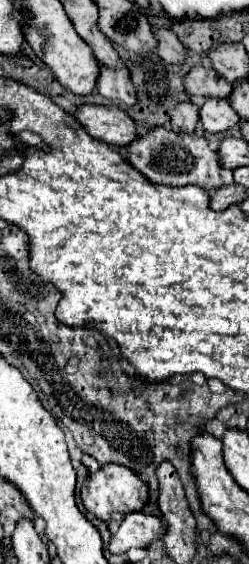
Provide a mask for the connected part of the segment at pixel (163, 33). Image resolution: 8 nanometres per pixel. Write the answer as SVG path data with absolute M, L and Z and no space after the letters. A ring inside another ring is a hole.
M156 28L156 40L158 40L158 56L168 64L180 64L184 60L184 46L178 40L178 36L168 28Z

